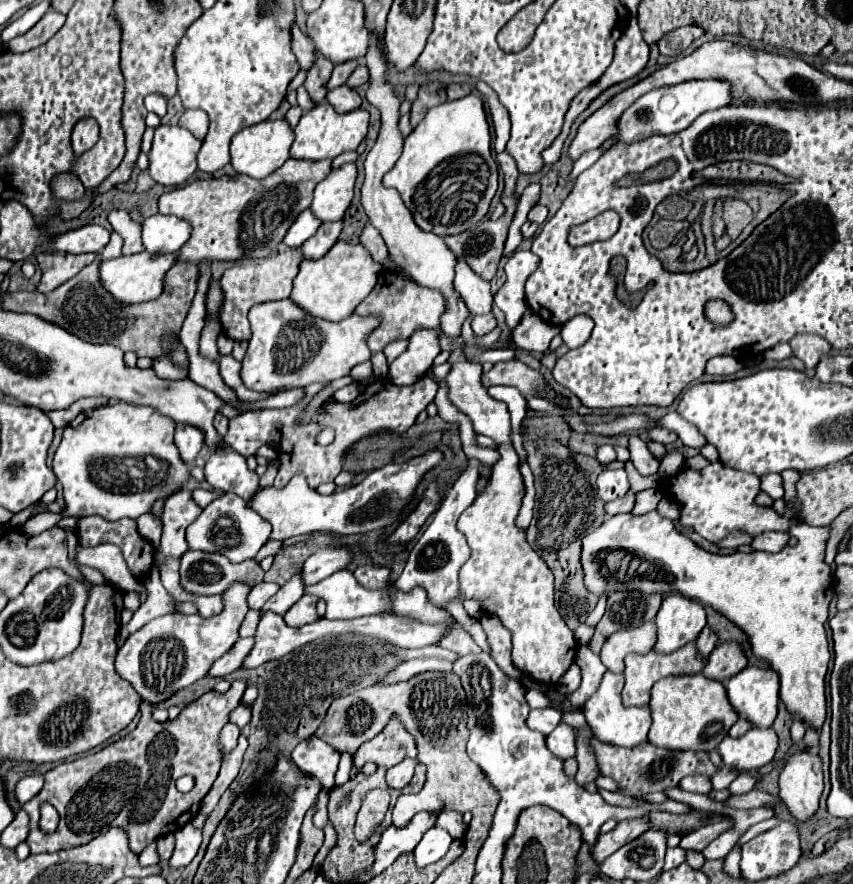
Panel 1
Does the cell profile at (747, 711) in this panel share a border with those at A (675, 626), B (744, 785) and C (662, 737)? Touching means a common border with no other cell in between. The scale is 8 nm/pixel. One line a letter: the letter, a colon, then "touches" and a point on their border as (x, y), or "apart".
A: apart
B: apart
C: touches (729, 700)

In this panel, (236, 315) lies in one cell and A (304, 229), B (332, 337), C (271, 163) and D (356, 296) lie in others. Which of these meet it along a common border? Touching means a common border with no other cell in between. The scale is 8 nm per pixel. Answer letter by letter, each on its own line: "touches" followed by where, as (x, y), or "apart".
A: touches (291, 247)
B: touches (255, 306)
C: apart
D: touches (295, 276)

